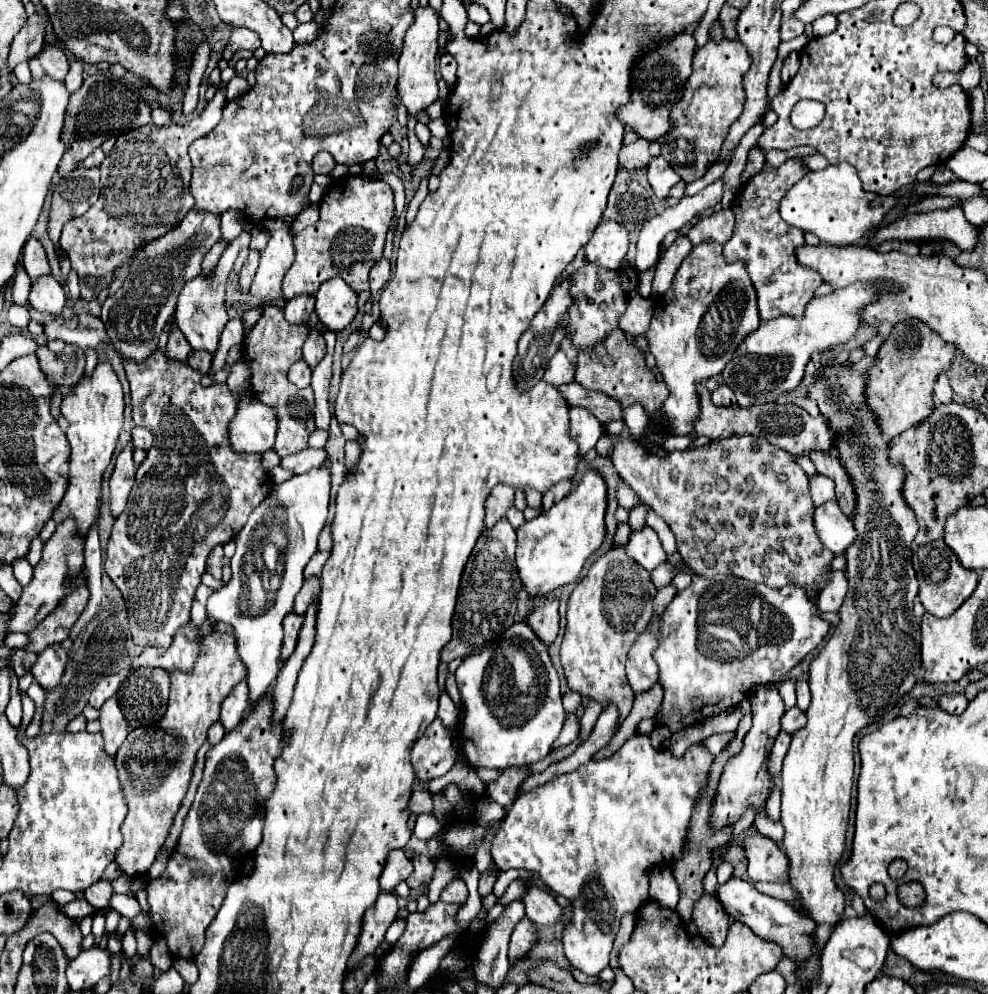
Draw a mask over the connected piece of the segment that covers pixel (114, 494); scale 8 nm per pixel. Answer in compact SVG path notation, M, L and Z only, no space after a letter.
M130 439L128 445L120 451L120 455L116 459L116 465L114 465L114 471L112 471L112 477L110 477L110 501L112 501L110 509L112 509L114 517L124 511L128 493L134 485L136 463L132 459L132 453L134 453L134 443Z

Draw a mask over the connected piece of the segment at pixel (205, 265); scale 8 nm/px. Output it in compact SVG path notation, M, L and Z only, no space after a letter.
M220 239L220 241L218 241L218 243L208 251L201 264L203 275L209 275L215 269L227 246L228 244L224 240Z

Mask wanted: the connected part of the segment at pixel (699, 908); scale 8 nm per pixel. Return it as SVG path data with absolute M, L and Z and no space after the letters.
M704 893L696 901L692 919L698 925L700 937L704 937L714 947L720 947L724 943L728 927L732 923L730 915L726 915L724 907L720 907L720 899L716 899L716 893Z

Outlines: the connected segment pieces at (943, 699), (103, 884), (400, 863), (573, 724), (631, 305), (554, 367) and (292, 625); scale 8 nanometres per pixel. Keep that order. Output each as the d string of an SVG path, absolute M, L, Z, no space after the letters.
M964 693L938 695L936 701L938 701L938 705L940 705L944 711L948 711L948 713L952 713L952 715L960 715L960 713L968 707L968 699L964 697Z
M106 879L96 881L92 887L88 887L88 891L84 891L84 899L98 909L106 909L110 897L112 897L112 883Z
M394 849L388 853L388 859L386 859L386 867L380 875L380 889L382 891L394 891L394 887L408 879L410 873L414 871L412 867L412 861L410 857L406 857L404 849Z
M568 713L566 715L566 721L564 721L564 727L554 743L554 749L562 747L562 745L570 745L572 741L578 739L578 717L574 713Z
M632 291L628 295L628 307L620 317L620 329L628 335L644 335L648 331L652 311L654 311L652 299L644 299L638 291Z
M560 349L550 361L548 361L548 369L544 373L544 381L558 387L564 383L572 383L574 381L574 365L570 363L570 359L566 357L566 353Z
M298 613L286 615L286 619L284 619L284 645L282 645L282 657L280 657L282 663L292 655L292 651L296 647L302 623L304 623L302 615L298 615Z

